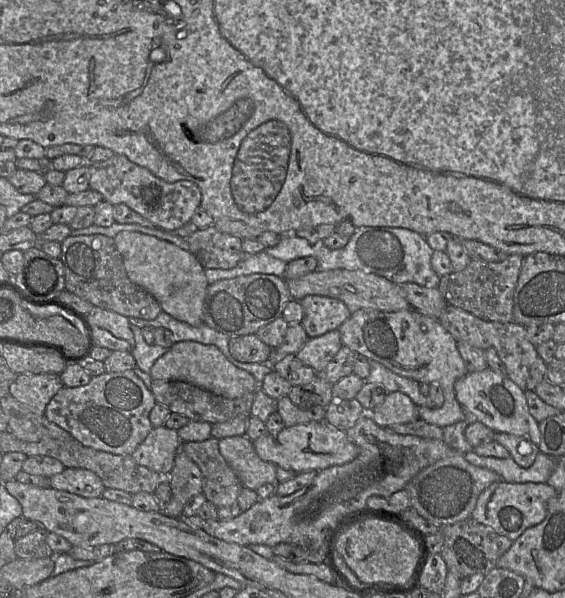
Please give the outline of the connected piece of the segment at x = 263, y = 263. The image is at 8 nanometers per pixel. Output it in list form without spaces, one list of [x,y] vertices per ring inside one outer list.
[[[265,250],[245,256],[236,266],[230,269],[204,269],[205,276],[209,284],[220,279],[231,279],[238,276],[250,275],[254,273],[274,274],[283,276],[287,263],[281,259],[272,257]]]

